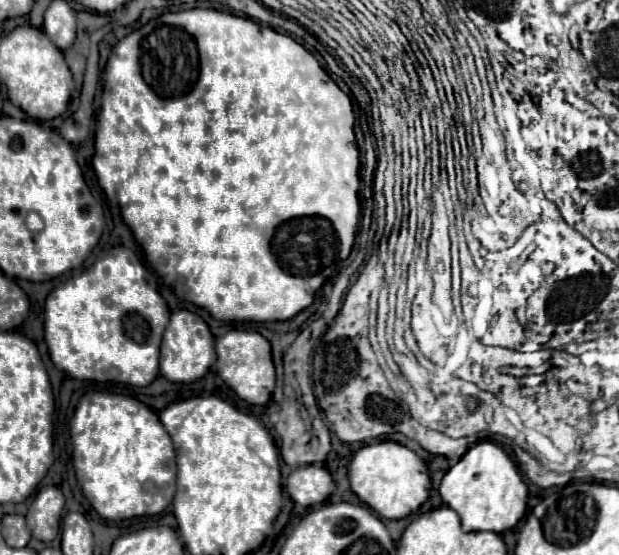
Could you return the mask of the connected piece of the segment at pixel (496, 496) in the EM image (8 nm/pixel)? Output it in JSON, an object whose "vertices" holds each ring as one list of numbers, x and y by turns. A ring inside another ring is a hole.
{"vertices":[[493,442,475,444,441,480,439,494,443,502,453,508,463,524,465,532,491,530,505,532,513,528,527,510,528,488,517,472,513,460]]}

